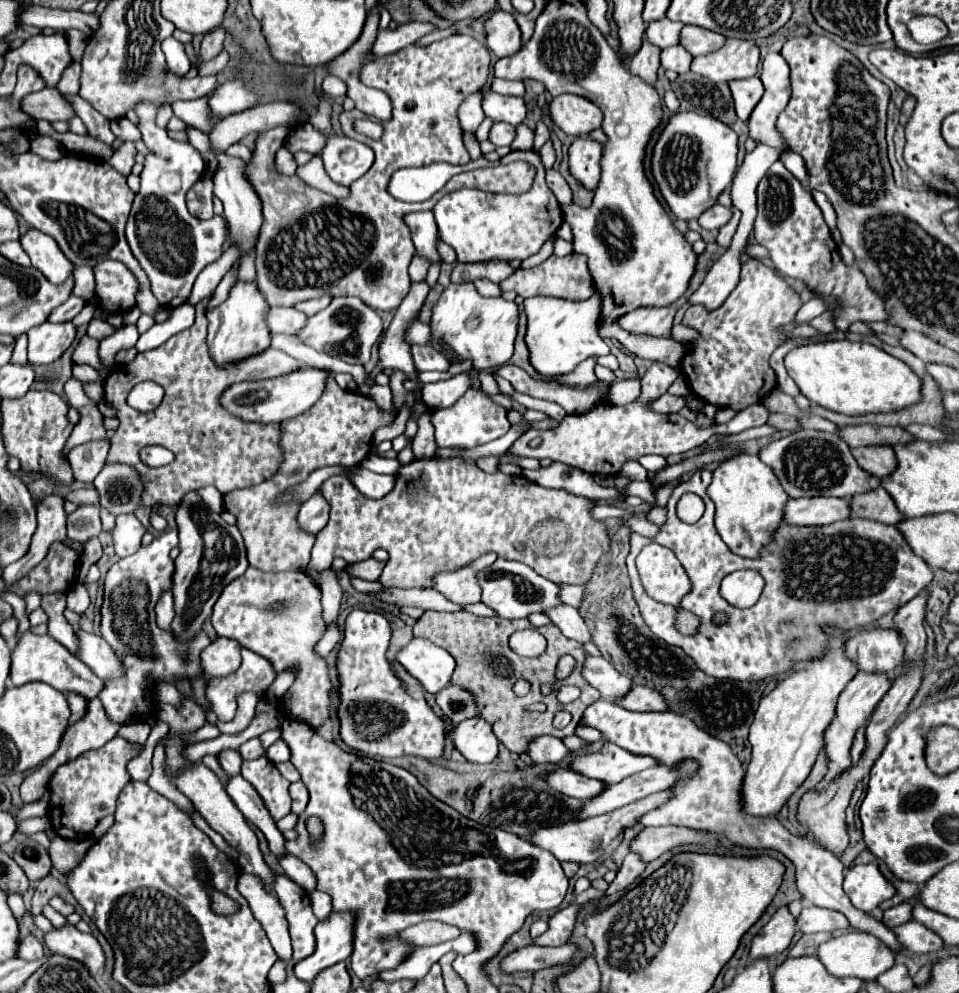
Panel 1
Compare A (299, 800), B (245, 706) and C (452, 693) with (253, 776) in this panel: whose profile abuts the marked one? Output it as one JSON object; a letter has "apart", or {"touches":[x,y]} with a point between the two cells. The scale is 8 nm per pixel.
{"A":{"touches":[290,796]},"B":"apart","C":"apart"}

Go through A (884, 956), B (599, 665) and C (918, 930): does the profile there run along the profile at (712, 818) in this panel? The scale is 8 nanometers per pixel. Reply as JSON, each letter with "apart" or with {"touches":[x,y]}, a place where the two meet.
{"A":{"touches":[881,941]},"B":{"touches":[609,700]},"C":{"touches":[898,939]}}

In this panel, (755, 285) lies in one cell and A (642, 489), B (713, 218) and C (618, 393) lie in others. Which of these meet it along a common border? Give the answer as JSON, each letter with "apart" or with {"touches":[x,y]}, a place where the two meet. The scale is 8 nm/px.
{"A":"apart","B":"apart","C":"apart"}

